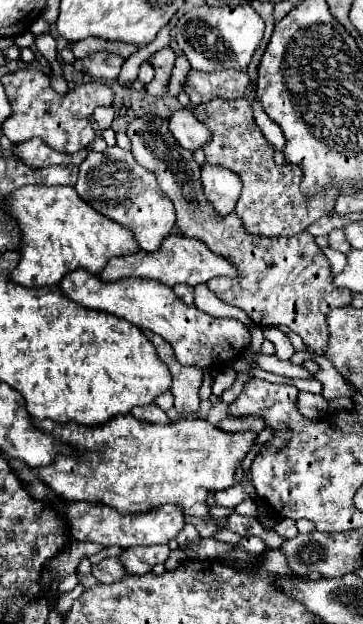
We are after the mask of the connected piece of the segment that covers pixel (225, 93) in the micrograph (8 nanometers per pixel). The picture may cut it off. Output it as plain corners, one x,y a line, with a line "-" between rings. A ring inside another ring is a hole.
191,71
185,79
185,91
191,97
191,103
203,105
211,99
239,99
245,97
249,91
253,91
253,83
247,73
241,71
215,71
215,73
203,73
203,71

